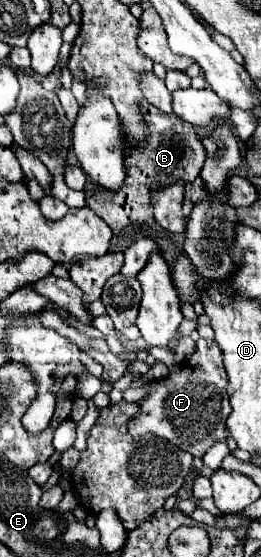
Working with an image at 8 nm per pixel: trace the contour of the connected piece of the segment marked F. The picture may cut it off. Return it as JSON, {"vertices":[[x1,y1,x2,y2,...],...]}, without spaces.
{"vertices":[[199,338,195,354,181,364,177,374,169,374,167,378,153,382,151,394,141,400,141,414,129,422,129,432,133,436,151,432,155,436,167,438,185,452,203,458,213,444,227,442,225,420,229,414,231,404,227,398,223,352,219,352,219,344,215,344,215,340]]}

